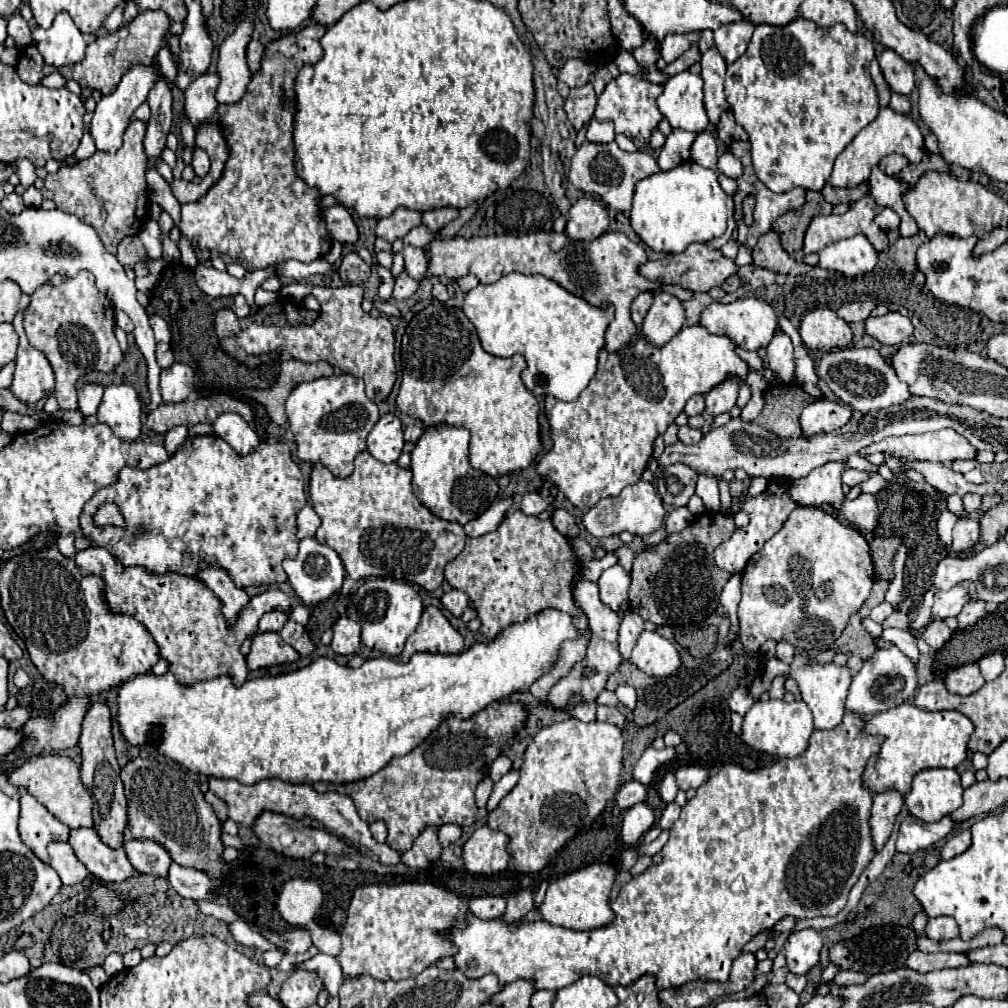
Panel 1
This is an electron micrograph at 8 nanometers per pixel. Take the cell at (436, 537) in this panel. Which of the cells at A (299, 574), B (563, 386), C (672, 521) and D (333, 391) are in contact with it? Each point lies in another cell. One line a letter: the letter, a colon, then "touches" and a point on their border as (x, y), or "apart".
A: touches (332, 550)
B: apart
C: apart
D: touches (334, 474)

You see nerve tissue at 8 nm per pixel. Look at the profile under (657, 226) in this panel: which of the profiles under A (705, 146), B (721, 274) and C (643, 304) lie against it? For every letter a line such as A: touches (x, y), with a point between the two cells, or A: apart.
A: touches (703, 166)
B: touches (688, 246)
C: apart

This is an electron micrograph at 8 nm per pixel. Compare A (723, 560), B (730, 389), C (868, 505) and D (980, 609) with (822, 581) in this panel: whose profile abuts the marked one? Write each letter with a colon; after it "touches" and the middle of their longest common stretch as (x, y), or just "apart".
A: touches (768, 539)
B: apart
C: touches (839, 520)
D: apart

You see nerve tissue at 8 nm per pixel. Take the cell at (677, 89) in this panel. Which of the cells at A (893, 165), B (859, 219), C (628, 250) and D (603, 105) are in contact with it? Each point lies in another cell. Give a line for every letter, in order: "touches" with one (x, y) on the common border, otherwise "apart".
A: apart
B: apart
C: apart
D: touches (657, 104)

